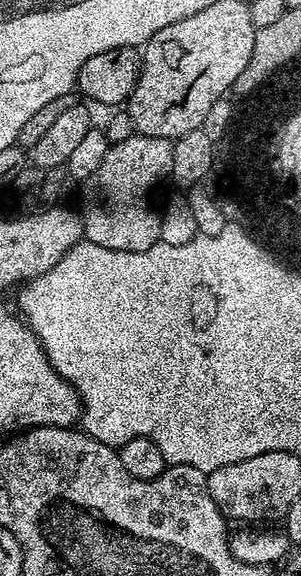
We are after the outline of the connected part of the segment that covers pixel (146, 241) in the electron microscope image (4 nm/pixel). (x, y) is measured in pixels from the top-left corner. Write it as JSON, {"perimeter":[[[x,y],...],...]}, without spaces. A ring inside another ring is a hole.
{"perimeter":[[[134,135],[122,143],[109,145],[98,171],[83,182],[83,240],[110,251],[146,251],[161,244],[161,210],[156,205],[156,188],[169,180],[172,172],[172,141],[166,137]]]}

